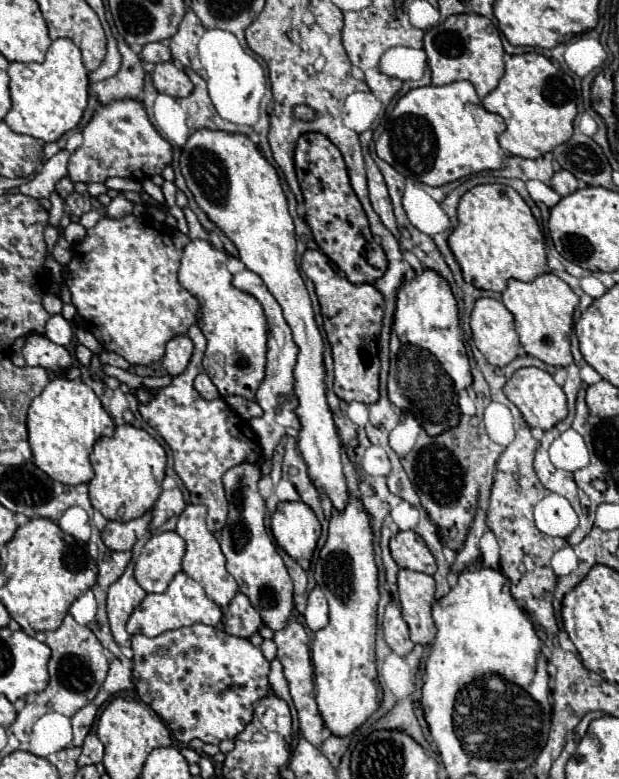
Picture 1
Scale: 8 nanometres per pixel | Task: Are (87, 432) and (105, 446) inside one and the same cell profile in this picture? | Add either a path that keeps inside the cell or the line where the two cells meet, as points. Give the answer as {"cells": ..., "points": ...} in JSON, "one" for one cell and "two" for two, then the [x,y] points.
{"cells":"two","points":[[88,483],[94,476],[90,455],[95,447],[95,442],[101,436],[112,436],[116,426]]}

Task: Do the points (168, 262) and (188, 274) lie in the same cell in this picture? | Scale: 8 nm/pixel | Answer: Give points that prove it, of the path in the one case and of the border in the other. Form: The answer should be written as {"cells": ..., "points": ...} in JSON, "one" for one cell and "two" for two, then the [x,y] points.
{"cells":"two","points":[[182,250],[178,279],[181,286],[199,301],[200,308],[197,314],[197,323]]}

